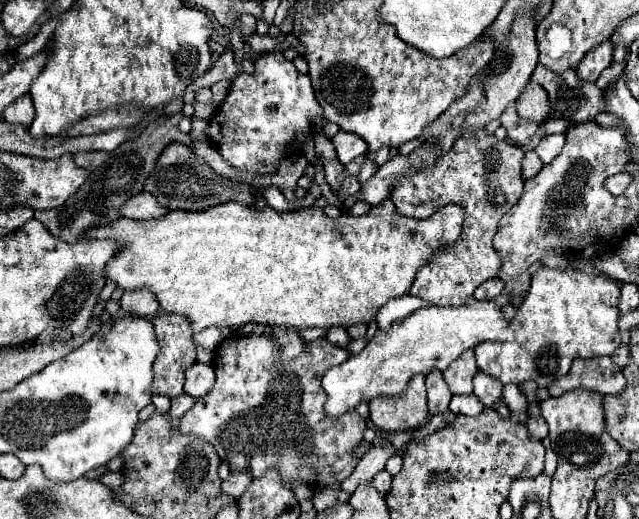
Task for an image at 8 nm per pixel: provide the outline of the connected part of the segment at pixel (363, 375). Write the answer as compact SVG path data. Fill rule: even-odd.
M475 302L473 306L455 308L427 306L415 310L407 318L393 322L387 332L379 330L359 354L333 366L323 376L323 390L329 398L325 412L337 418L359 402L369 402L375 396L399 396L415 374L429 374L431 370L443 372L465 350L485 340L513 340L511 324L493 302Z

